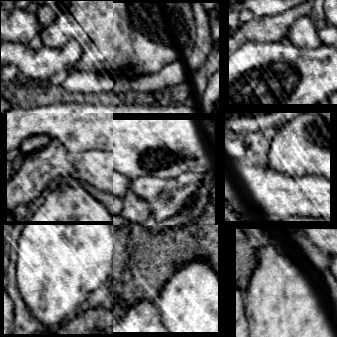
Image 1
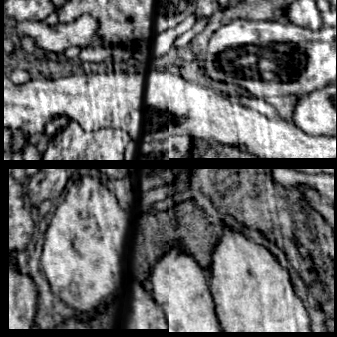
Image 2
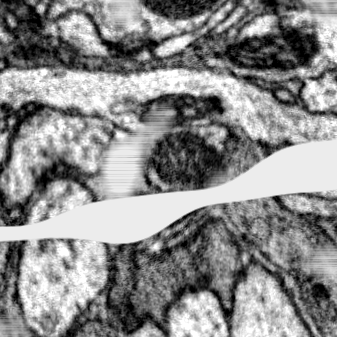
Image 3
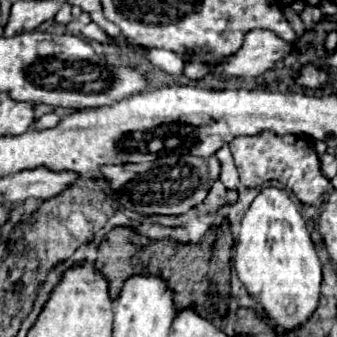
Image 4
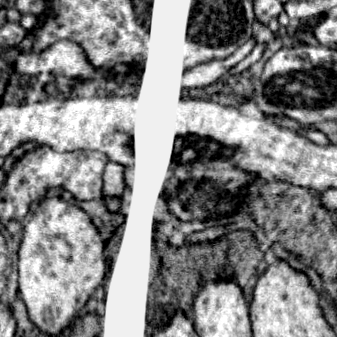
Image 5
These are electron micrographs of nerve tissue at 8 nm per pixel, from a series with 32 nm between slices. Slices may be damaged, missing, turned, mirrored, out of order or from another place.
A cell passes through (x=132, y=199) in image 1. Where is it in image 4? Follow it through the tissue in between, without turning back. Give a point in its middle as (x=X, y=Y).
(x=217, y=195)

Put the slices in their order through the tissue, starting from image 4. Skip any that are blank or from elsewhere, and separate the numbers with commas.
4, 3, 5, 2, 1

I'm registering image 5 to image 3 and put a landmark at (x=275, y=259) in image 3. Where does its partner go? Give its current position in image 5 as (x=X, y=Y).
(x=301, y=261)

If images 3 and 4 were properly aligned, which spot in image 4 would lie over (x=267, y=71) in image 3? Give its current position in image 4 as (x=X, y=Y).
(x=68, y=94)

